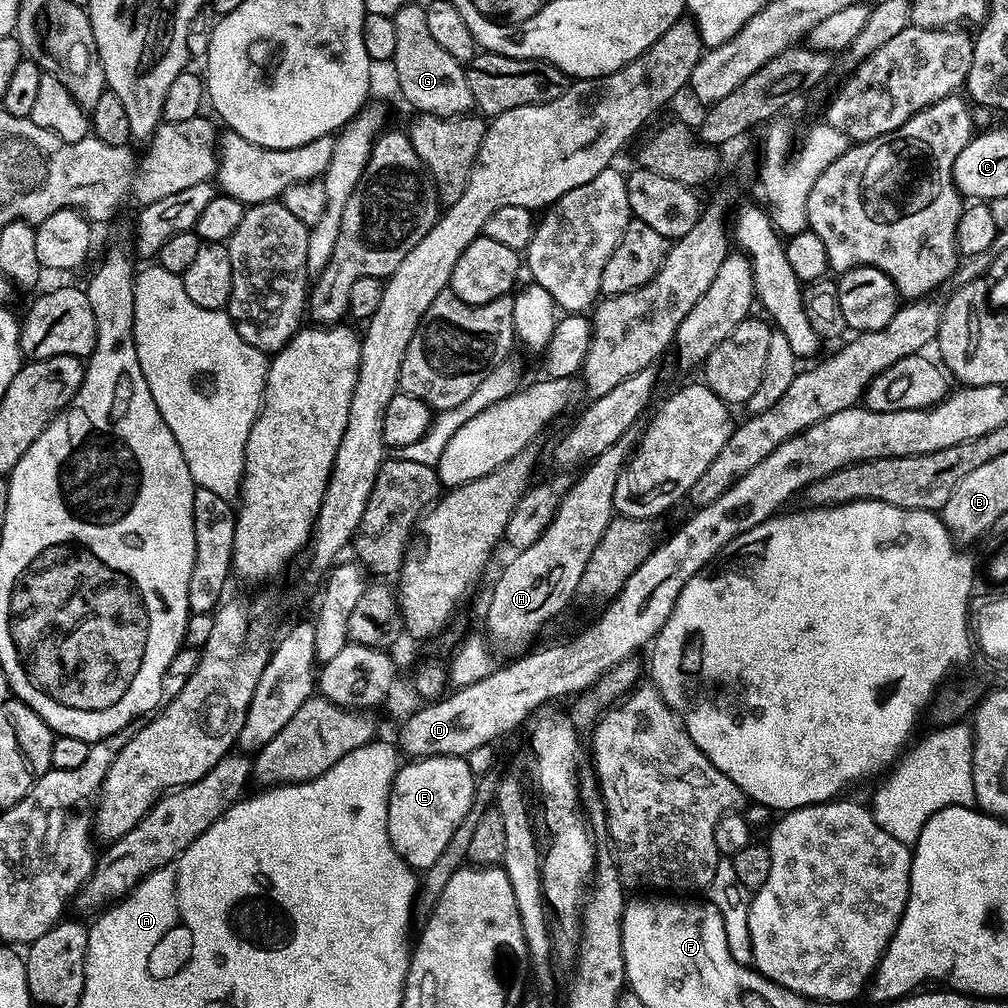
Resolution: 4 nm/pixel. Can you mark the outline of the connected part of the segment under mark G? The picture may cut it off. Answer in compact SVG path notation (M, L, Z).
M409 2L392 16L395 31L394 54L390 61L396 67L396 84L400 92L413 104L416 112L429 112L435 116L463 116L473 111L470 82L466 82L466 68L455 60L430 35L423 3Z

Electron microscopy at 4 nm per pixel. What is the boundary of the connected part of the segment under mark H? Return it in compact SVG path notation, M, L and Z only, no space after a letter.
M635 431L627 432L622 434L622 438L618 438L614 446L610 446L610 450L602 450L602 454L598 454L595 460L583 469L584 477L581 480L577 479L562 498L560 508L546 526L542 536L538 538L538 542L534 542L534 546L526 546L526 550L516 552L513 560L501 570L500 577L497 578L496 585L488 596L488 613L484 616L484 624L489 632L487 635L497 649L512 648L515 644L531 645L533 643L531 640L571 602L572 595L575 597L579 593L582 570L586 570L586 562L590 562L594 546L598 546L606 526L614 518L614 486L637 440Z

